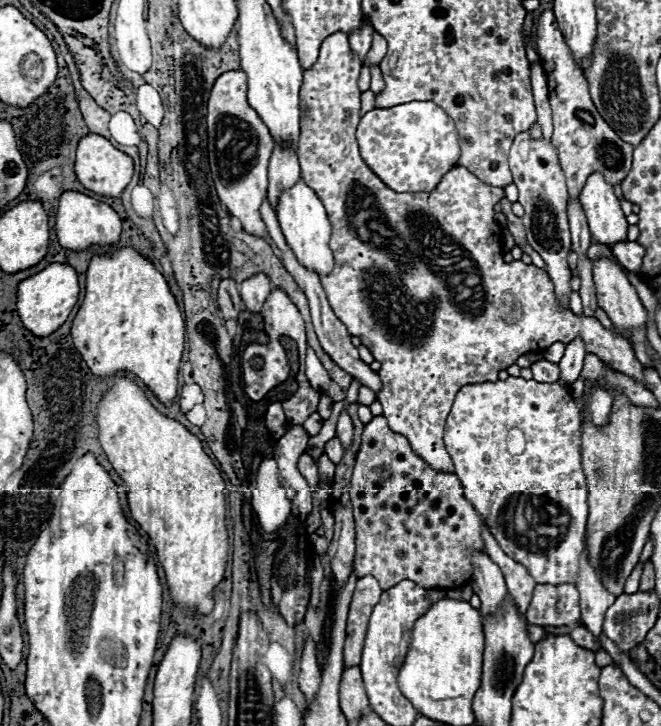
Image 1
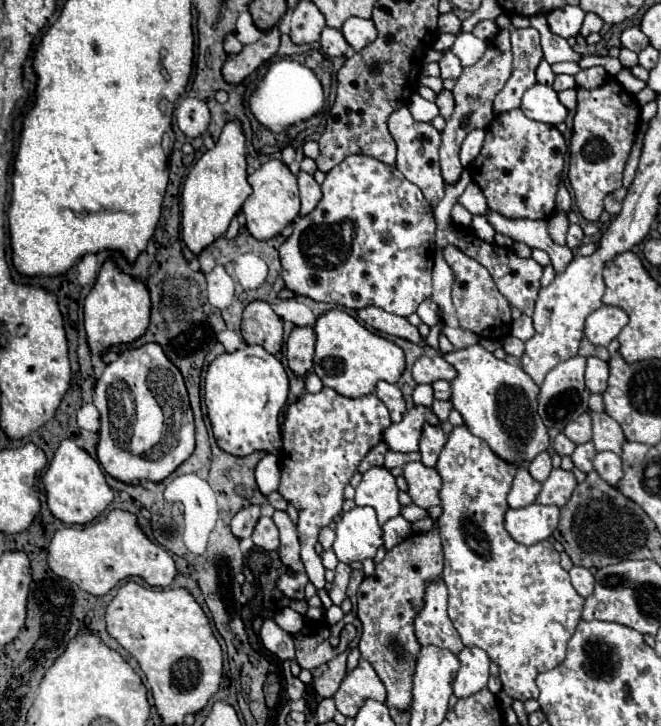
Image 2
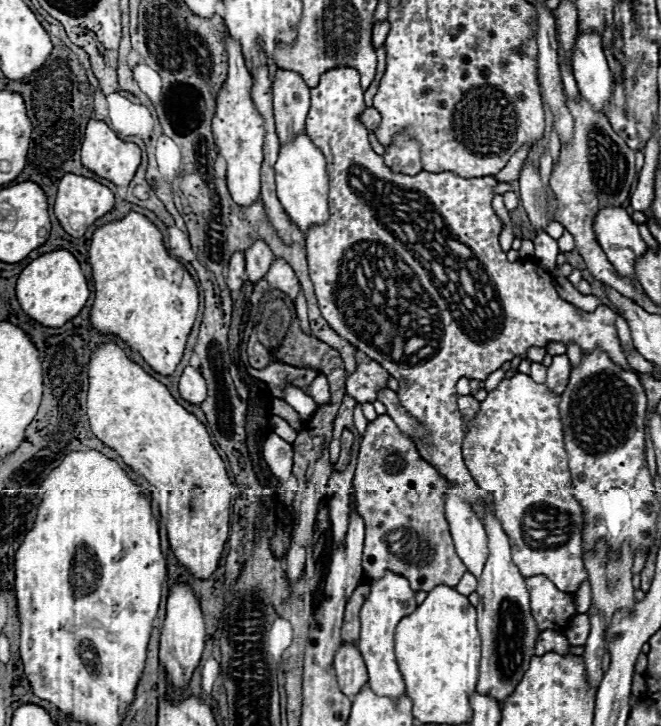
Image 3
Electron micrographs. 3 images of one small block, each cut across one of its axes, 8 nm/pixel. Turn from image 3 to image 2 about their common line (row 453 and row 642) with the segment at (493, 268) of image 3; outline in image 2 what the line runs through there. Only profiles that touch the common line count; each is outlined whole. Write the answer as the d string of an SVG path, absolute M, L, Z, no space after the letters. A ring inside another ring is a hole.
M444 580L426 582L424 606L414 618L416 638L420 644L436 644L438 648L446 648L452 654L460 654L464 644L446 614L446 602L448 588Z

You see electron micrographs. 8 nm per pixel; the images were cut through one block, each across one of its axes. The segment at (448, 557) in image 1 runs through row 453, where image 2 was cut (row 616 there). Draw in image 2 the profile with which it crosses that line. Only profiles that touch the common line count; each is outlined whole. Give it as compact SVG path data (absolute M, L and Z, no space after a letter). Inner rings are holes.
M432 528L426 534L410 534L406 540L396 544L386 554L386 558L376 564L376 572L364 578L358 588L358 618L364 626L358 650L384 682L388 690L386 704L390 708L408 710L410 706L414 660L420 648L414 636L414 616L418 614L418 608L422 608L422 592L426 580L440 578L442 566L444 556L440 536L438 530Z

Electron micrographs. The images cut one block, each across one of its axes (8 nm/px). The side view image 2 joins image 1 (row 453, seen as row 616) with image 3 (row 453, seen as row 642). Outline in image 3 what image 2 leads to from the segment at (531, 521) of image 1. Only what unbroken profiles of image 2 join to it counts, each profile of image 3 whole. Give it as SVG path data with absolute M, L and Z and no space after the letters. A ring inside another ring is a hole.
M516 374L510 380L502 380L496 390L488 392L480 404L470 432L464 436L462 452L466 466L488 502L494 502L496 516L502 522L504 532L512 538L512 558L524 578L544 574L562 592L576 592L588 578L582 562L582 508L572 496L572 478L568 470L568 454L564 450L562 422L558 414L560 396L550 392L544 384L534 382L526 374Z

